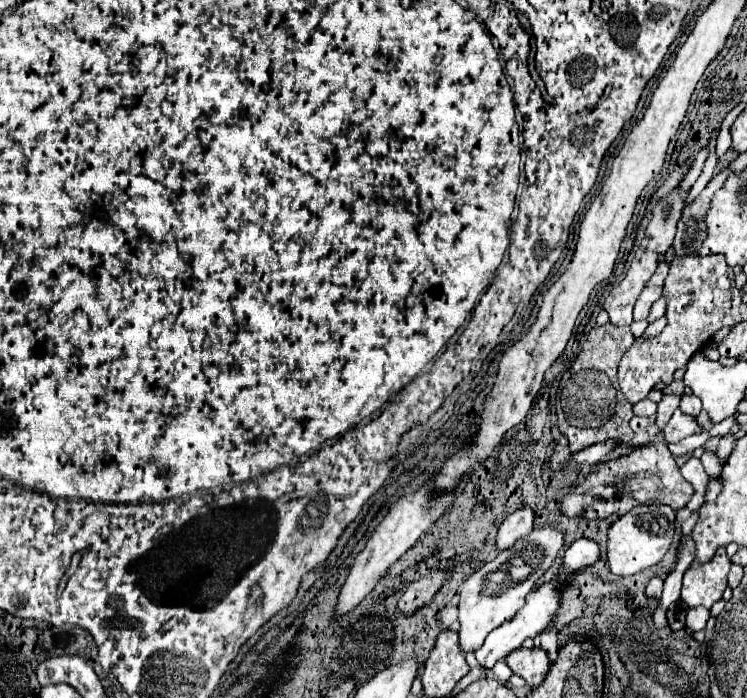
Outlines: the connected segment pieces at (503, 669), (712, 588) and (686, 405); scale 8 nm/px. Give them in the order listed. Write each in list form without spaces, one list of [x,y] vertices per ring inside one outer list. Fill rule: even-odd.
[[[505,658],[497,660],[497,662],[495,662],[495,666],[493,666],[491,670],[493,670],[493,674],[495,674],[495,678],[497,678],[499,682],[507,682],[507,680],[509,680],[509,676],[513,674],[513,672],[511,672],[511,668],[507,666]]]
[[[719,548],[711,562],[707,564],[693,564],[683,576],[681,600],[693,606],[711,608],[717,600],[723,598],[727,588],[727,572],[731,568],[731,560],[727,558],[725,548]]]
[[[683,394],[683,396],[681,396],[681,406],[679,406],[679,408],[681,408],[681,412],[683,412],[683,414],[687,414],[687,416],[695,416],[695,418],[697,418],[697,416],[701,414],[699,398],[697,398],[697,396],[693,396],[693,394],[691,394],[691,396]]]

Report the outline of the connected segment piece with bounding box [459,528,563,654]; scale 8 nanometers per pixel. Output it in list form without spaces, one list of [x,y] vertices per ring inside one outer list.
[[[551,528],[533,530],[531,536],[519,540],[511,548],[499,552],[499,556],[487,562],[483,568],[473,572],[461,586],[459,598],[459,648],[475,652],[483,646],[489,632],[499,628],[503,622],[513,620],[513,616],[525,606],[525,596],[543,576],[543,572],[553,564],[553,558],[563,548],[563,534]]]

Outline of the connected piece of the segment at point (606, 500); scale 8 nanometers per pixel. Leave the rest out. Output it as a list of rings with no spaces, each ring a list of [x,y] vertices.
[[[649,426],[647,432],[651,434],[649,444],[637,446],[627,456],[621,456],[617,460],[599,464],[599,468],[583,484],[575,484],[573,490],[561,500],[561,512],[567,516],[583,516],[591,520],[607,518],[615,522],[619,516],[627,514],[627,510],[641,504],[663,502],[673,510],[687,506],[687,502],[695,494],[693,486],[681,476],[673,454],[663,442],[661,430],[657,426]]]

